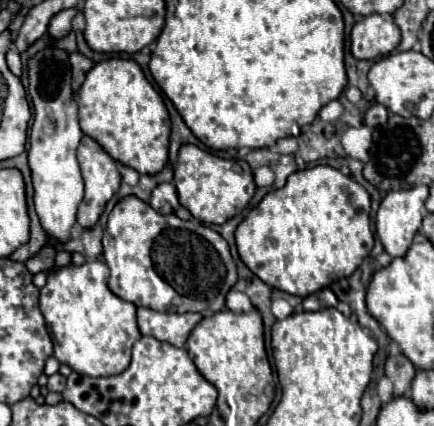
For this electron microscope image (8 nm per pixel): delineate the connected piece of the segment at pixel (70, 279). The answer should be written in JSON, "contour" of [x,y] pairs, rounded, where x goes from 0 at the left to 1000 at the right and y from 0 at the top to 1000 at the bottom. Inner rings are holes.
{"contour":[[[196,615],[187,624],[150,624],[122,643],[108,648],[108,667],[94,676],[94,737],[118,770],[127,826],[122,836],[154,854],[164,869],[191,883],[265,883],[279,878],[297,850],[302,850],[302,817],[311,798],[325,793],[325,779],[316,770],[316,742],[311,742],[311,714],[288,709],[270,700],[251,671],[251,629],[242,615]]]}

